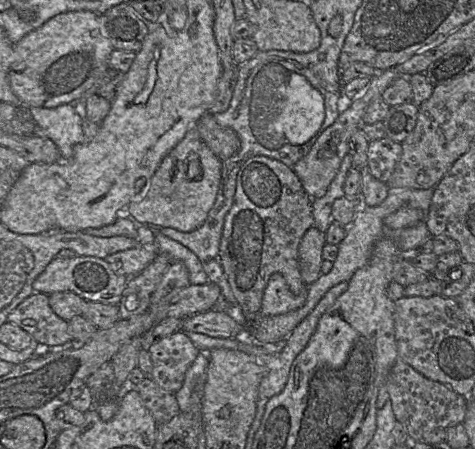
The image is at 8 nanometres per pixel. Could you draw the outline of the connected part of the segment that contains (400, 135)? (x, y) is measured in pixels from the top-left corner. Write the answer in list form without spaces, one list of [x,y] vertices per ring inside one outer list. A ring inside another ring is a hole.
[[[414,103],[391,106],[383,119],[386,137],[402,143],[417,124],[419,107]]]

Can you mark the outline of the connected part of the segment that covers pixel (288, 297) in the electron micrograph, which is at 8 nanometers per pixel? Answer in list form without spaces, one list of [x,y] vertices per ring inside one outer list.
[[[273,273],[270,276],[268,284],[264,290],[262,305],[259,311],[259,315],[276,316],[276,315],[286,314],[288,312],[301,308],[306,302],[307,290],[308,286],[305,284],[305,289],[303,289],[303,291],[300,294],[294,295],[290,291],[283,275],[280,273]]]

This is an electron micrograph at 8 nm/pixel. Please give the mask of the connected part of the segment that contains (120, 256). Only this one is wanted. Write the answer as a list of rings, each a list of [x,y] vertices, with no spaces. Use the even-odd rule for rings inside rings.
[[[155,244],[140,245],[106,256],[113,271],[133,277],[142,272],[158,255]]]

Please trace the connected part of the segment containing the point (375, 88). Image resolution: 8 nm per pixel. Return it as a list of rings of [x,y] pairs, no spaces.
[[[395,69],[377,72],[358,97],[344,104],[336,121],[318,137],[310,151],[293,166],[294,173],[298,176],[303,188],[311,198],[321,198],[326,194],[344,157],[348,153],[350,137],[362,126],[362,117],[366,108],[373,100],[382,96],[384,90],[399,76]]]

